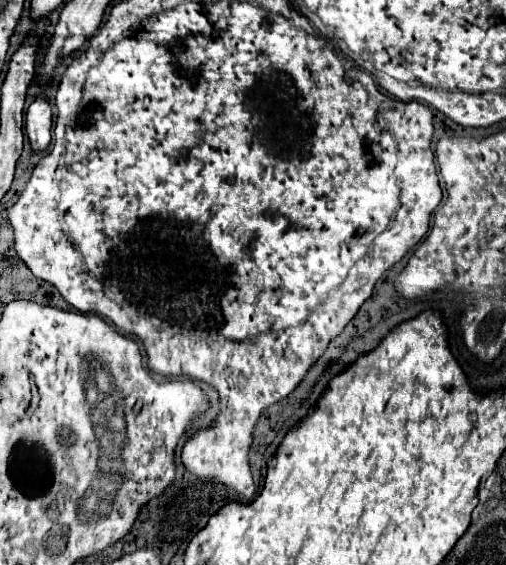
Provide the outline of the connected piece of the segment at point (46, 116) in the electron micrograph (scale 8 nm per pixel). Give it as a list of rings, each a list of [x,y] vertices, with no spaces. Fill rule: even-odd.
[[[37,95],[37,99],[29,105],[29,109],[25,113],[25,129],[27,129],[27,137],[29,137],[29,145],[31,145],[33,153],[49,147],[51,125],[53,125],[51,107],[45,97]]]

